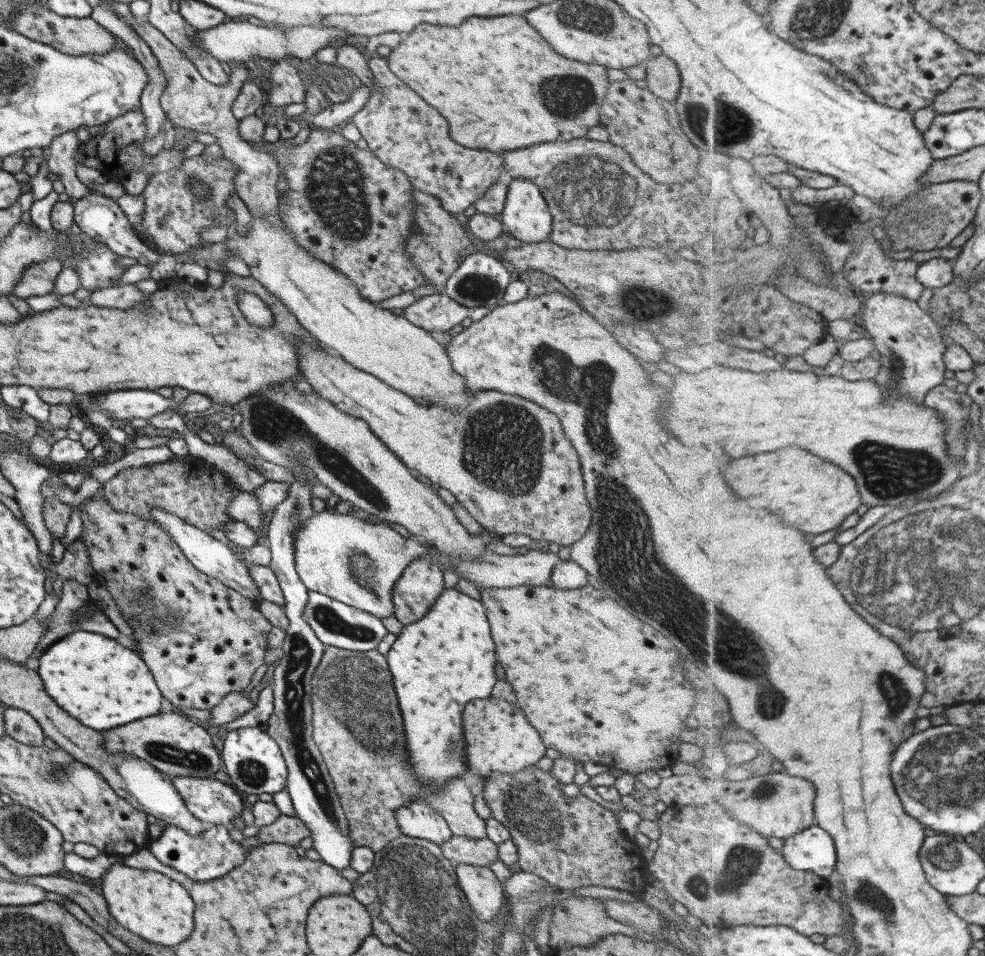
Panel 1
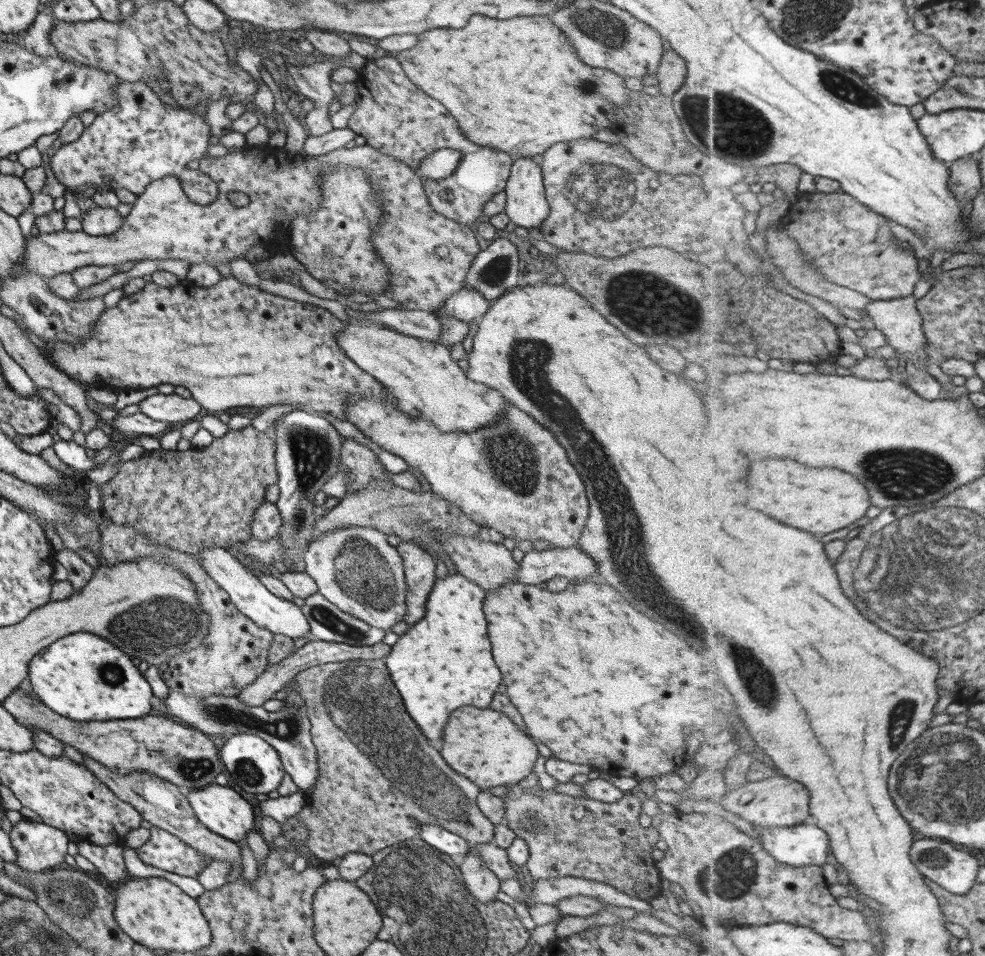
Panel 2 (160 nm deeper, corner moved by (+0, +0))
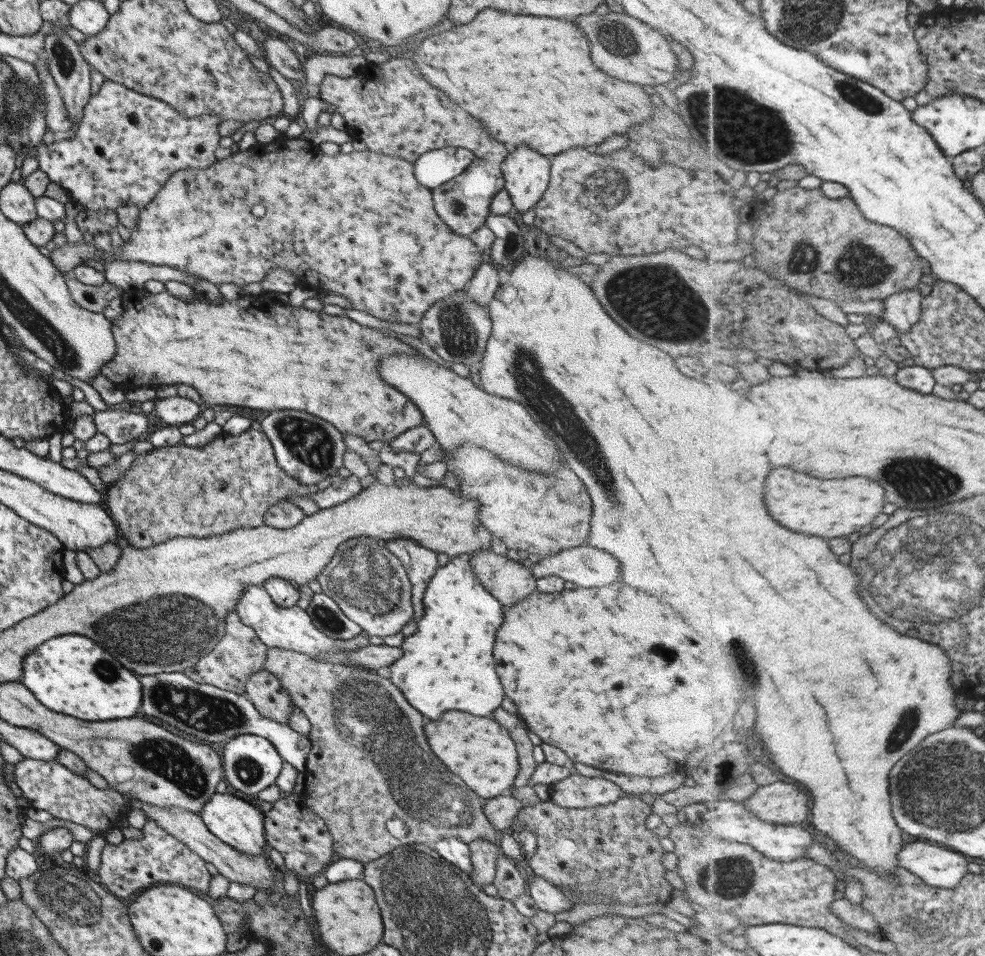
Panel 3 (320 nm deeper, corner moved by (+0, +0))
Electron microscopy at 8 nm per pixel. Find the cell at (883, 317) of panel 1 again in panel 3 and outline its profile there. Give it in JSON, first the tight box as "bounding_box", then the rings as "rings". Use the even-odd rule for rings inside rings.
{"bounding_box":[882,288,923,334],"rings":[[[917,288],[901,291],[891,295],[890,298],[885,299],[886,312],[882,320],[890,322],[895,328],[900,330],[900,334],[912,331],[912,328],[922,319],[922,300],[923,294]]]}

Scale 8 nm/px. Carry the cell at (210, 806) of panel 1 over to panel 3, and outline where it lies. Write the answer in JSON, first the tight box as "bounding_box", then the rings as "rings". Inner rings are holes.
{"bounding_box":[199,792,266,856],"rings":[[[214,792],[206,804],[203,805],[199,816],[211,835],[215,836],[221,842],[228,844],[237,852],[253,856],[265,853],[263,846],[265,846],[266,840],[264,839],[262,823],[264,815],[261,811],[253,807],[251,803],[226,792]]]}

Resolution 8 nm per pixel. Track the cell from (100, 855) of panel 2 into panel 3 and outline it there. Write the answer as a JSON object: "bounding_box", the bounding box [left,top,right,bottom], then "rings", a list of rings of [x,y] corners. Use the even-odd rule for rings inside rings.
{"bounding_box":[94,819,210,899],"rings":[[[146,819],[138,839],[123,839],[116,845],[107,842],[104,844],[94,878],[119,899],[131,898],[135,892],[159,884],[176,885],[194,892],[206,893],[210,874],[204,864],[204,860],[187,848],[186,844],[167,835],[154,820]]]}

